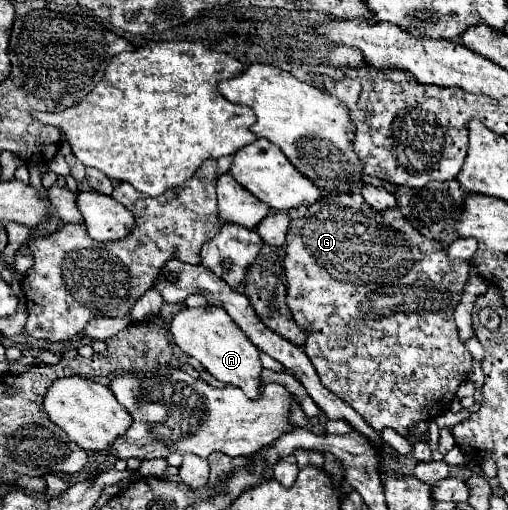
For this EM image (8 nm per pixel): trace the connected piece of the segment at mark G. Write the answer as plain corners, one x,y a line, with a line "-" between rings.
361,193
325,195
309,205
305,217
291,221
285,251
287,305
293,319
309,331
303,351
327,389
347,401
375,431
391,427
405,437
419,421
449,411
457,387
473,369
473,355
461,343
453,319
469,261
449,259
445,245
413,229
397,207
375,211

